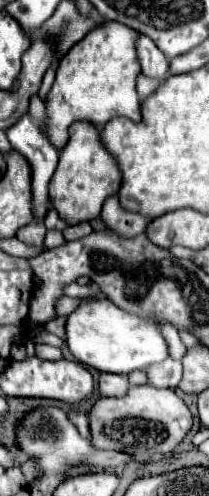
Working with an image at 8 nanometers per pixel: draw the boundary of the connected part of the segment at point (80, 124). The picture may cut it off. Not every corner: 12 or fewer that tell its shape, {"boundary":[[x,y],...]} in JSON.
{"boundary":[[89,121],[69,143],[49,183],[69,223],[99,217],[121,189],[121,171]]}

